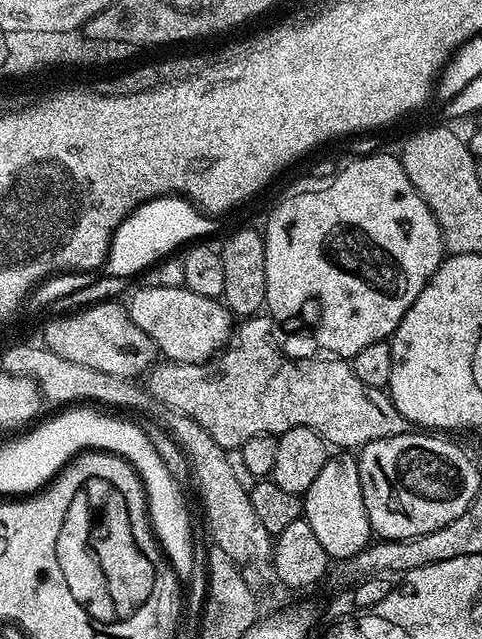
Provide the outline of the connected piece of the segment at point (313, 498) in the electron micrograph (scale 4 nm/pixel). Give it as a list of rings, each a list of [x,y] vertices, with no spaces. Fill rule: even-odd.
[[[335,453],[325,461],[321,473],[309,485],[303,496],[303,513],[317,541],[321,541],[325,553],[332,559],[350,561],[372,542],[373,532],[365,513],[365,497],[361,489],[359,461],[351,453]]]

